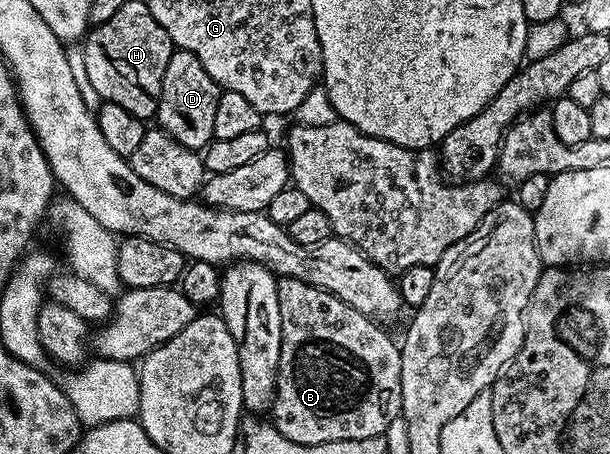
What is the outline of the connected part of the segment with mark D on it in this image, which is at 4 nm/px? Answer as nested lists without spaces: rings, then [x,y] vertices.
[[[176,49],[166,63],[166,75],[162,79],[160,102],[156,108],[155,120],[159,128],[169,133],[182,147],[203,151],[214,139],[214,115],[218,108],[221,88],[198,63],[196,56],[185,49]]]

